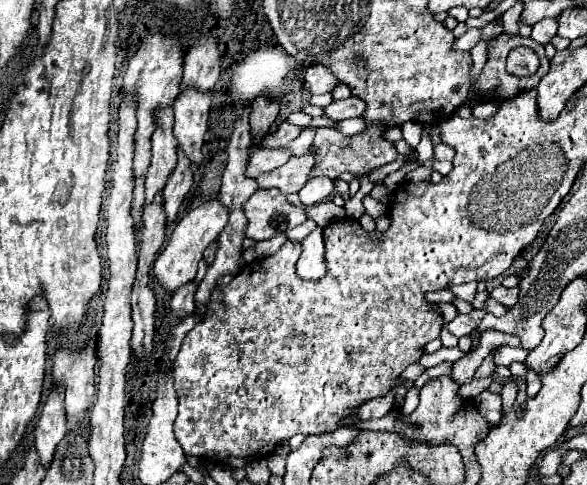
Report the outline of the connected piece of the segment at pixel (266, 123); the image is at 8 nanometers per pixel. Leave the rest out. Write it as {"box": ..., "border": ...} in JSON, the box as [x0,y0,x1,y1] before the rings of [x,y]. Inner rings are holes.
{"box":[249,97,279,143],"border":[[[263,97],[255,99],[251,103],[251,117],[249,117],[249,125],[251,125],[251,135],[255,143],[261,143],[261,139],[265,139],[271,131],[271,125],[275,123],[279,115],[279,103]]]}

